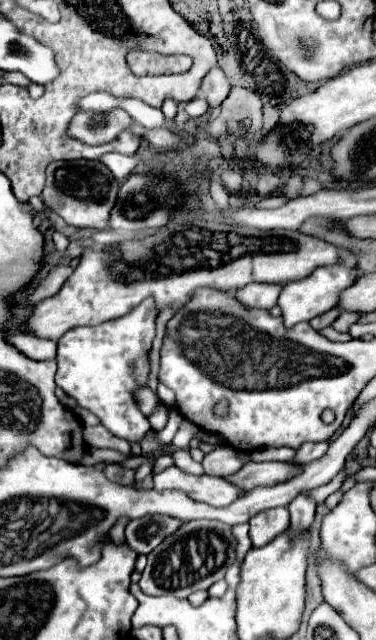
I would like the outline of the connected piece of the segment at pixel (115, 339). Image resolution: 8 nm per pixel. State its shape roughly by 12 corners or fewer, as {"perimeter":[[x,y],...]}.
{"perimeter":[[153,300],[57,342],[57,386],[131,444],[151,430]]}

